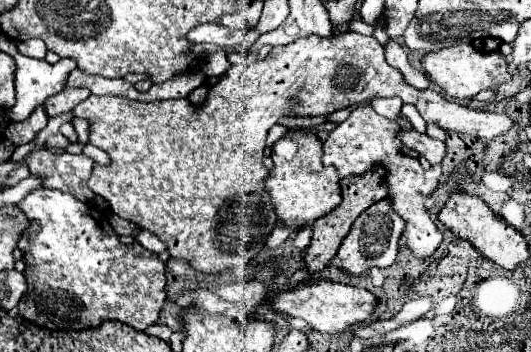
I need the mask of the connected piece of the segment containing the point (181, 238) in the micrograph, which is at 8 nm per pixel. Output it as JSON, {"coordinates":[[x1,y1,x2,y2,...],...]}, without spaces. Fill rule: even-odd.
{"coordinates":[[354,31,334,33,330,39,308,35,284,47,274,47,266,59,246,65,240,71,238,65,232,65,232,69,208,91,202,109,194,109,188,99,142,103,126,97,90,95,74,107,72,115,90,119,90,143,110,155,108,165,94,165,88,187,96,195,104,197,118,217,134,221,156,233,166,243,170,257,186,259,196,271,214,275,224,269,248,265,248,261,260,253,266,237,274,229,274,205,270,203,270,195,264,187,269,170,262,163,268,129,284,115,324,115,372,97,400,97,404,103,418,107,426,123,434,123,446,133,474,135,486,141,506,133,514,125,514,121,506,115,484,113,448,101,432,87,426,91,416,91,416,87,404,83,402,73,396,67,386,63,384,47,374,37],[290,99,296,99,296,105,292,105]]}

